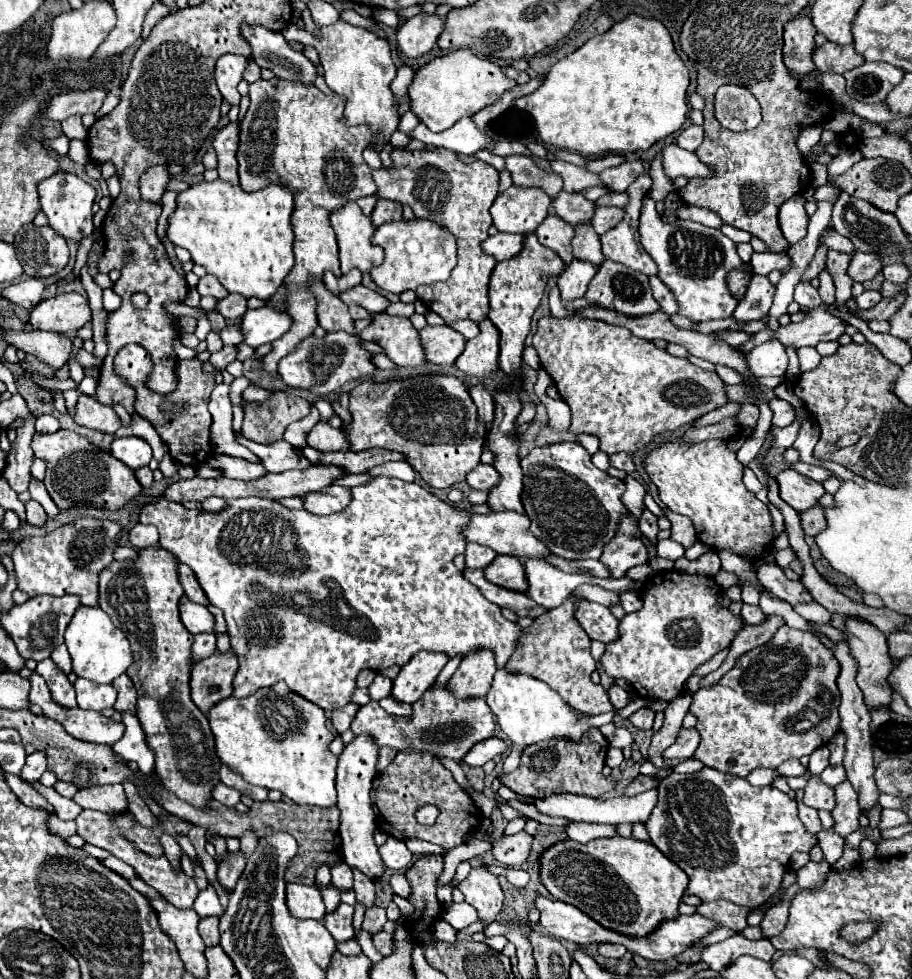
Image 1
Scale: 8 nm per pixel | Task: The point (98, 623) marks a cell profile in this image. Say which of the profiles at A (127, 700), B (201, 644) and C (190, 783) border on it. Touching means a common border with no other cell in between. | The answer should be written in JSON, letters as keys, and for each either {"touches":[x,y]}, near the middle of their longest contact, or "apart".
{"A":{"touches":[117,677]},"B":"apart","C":{"touches":[122,633]}}

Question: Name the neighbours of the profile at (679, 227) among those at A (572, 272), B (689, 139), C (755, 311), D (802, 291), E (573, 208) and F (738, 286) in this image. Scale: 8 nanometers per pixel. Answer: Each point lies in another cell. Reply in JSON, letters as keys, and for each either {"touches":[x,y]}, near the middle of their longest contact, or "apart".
{"A":"apart","B":"apart","C":{"touches":[734,308]},"D":"apart","E":"apart","F":{"touches":[726,280]}}

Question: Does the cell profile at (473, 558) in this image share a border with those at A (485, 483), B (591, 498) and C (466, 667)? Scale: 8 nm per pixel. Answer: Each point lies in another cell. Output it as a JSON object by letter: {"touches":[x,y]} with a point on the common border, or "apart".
{"A":"apart","B":"apart","C":"apart"}

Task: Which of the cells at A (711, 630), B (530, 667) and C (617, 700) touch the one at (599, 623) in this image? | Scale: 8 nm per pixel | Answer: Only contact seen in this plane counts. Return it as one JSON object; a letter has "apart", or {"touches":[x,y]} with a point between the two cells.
{"A":{"touches":[618,634]},"B":{"touches":[581,626]},"C":"apart"}

